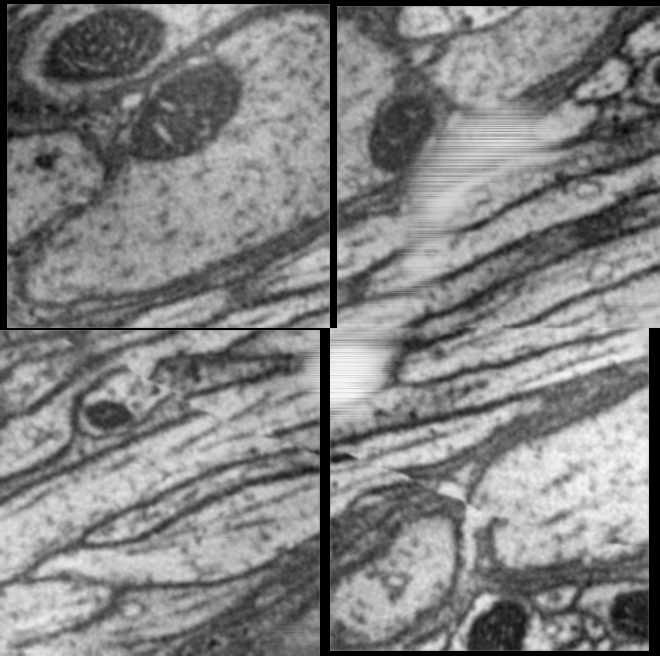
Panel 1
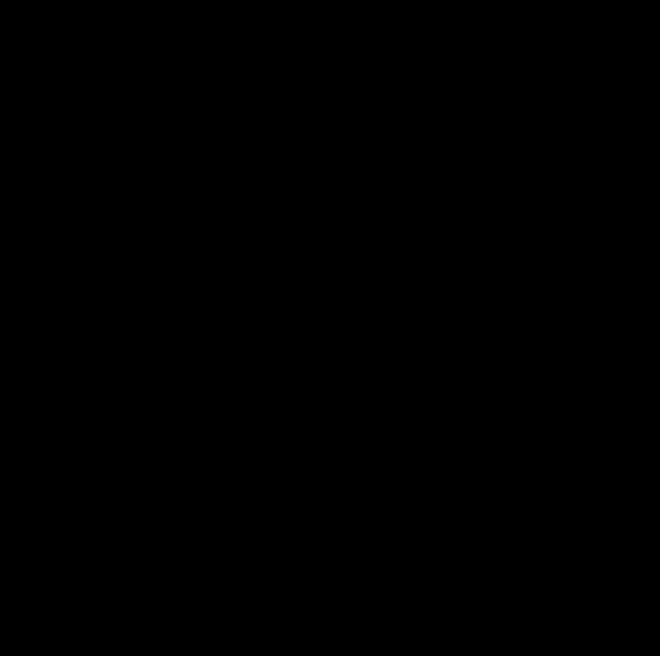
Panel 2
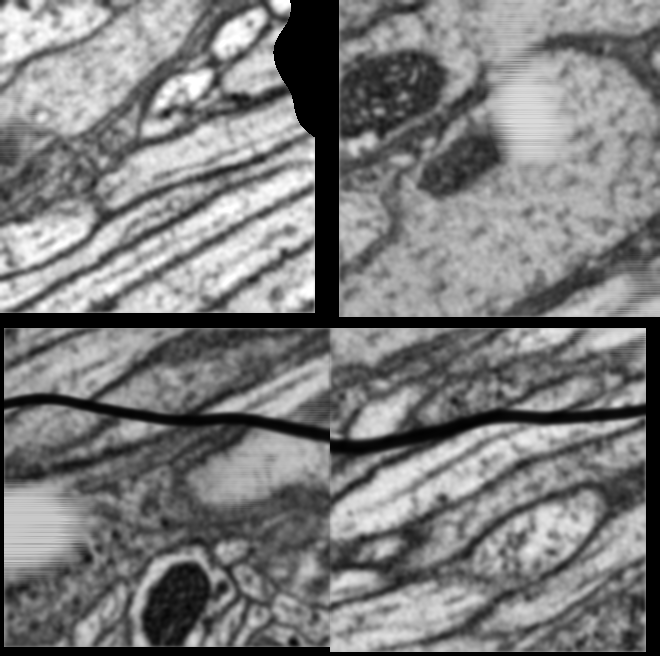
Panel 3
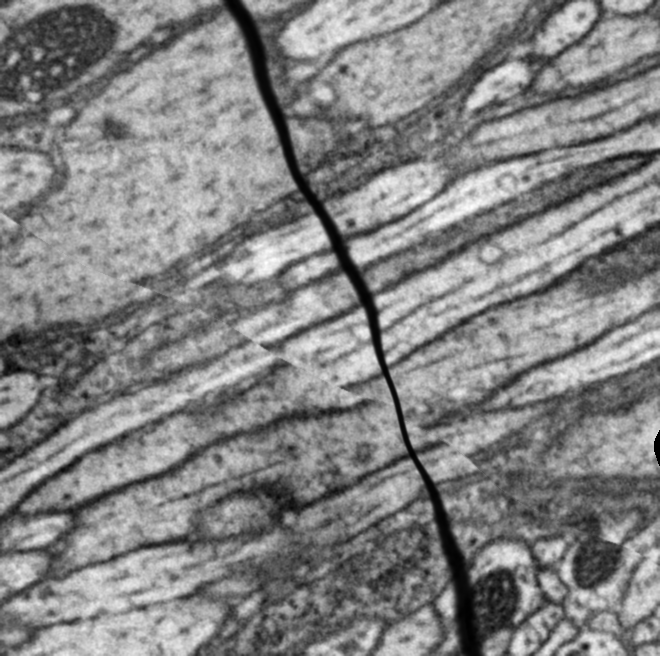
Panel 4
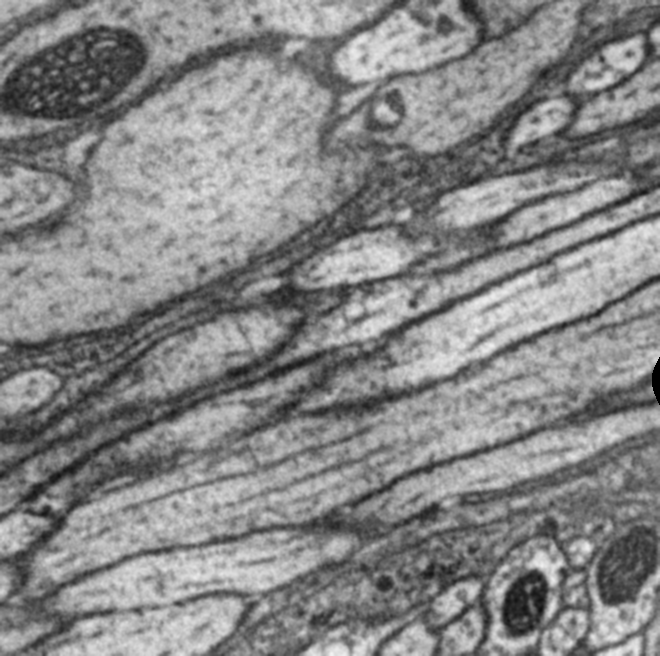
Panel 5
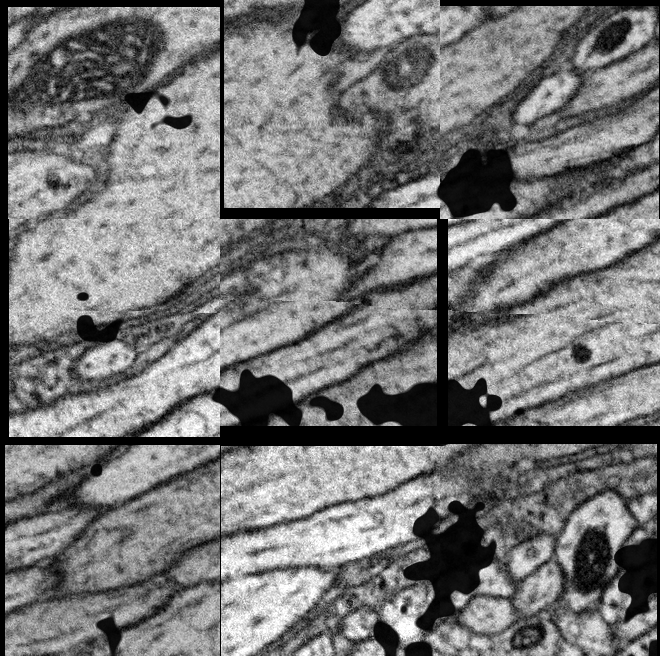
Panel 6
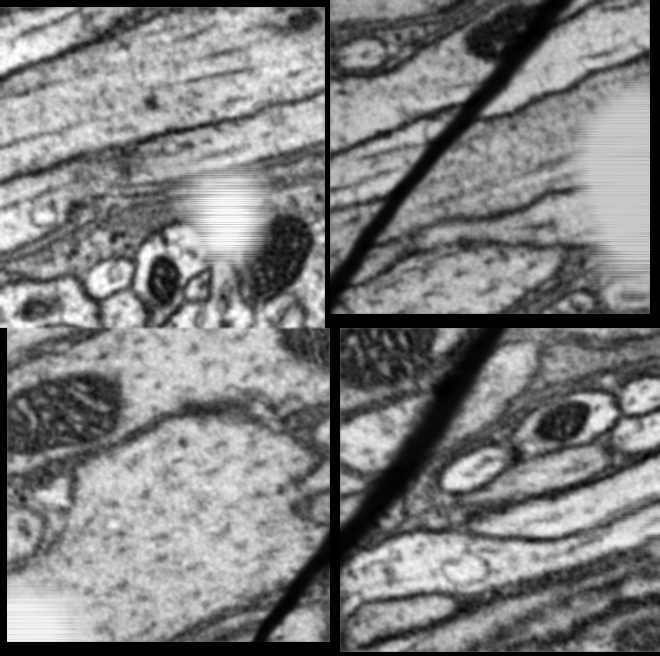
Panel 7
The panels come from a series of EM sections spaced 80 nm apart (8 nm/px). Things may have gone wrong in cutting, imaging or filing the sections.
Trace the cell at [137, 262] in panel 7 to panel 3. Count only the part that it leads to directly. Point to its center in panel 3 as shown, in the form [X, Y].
[181, 592]

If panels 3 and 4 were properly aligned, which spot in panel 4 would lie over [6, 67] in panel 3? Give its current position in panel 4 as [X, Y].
[339, 42]

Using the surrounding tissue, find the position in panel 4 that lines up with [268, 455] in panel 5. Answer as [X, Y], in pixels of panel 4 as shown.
[271, 443]

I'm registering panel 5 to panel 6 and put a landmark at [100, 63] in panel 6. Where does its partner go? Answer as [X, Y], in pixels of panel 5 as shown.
[69, 81]

